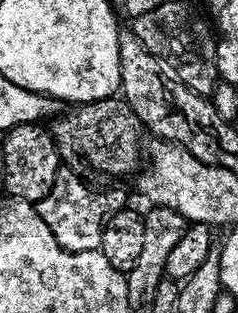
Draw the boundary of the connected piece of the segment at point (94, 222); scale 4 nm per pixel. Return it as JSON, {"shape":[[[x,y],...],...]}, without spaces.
{"shape":[[[59,169],[56,180],[48,192],[36,203],[40,220],[48,226],[52,236],[65,250],[72,252],[88,252],[97,250],[102,244],[102,223],[116,210],[127,205],[126,194],[122,190],[93,190],[86,186],[87,179],[77,170]]]}

